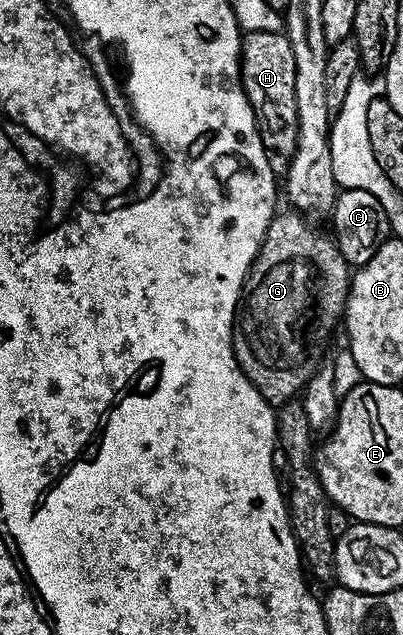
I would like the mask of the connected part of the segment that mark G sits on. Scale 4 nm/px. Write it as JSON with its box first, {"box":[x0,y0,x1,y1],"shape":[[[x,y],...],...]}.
{"box":[234,209,352,405],"shape":[[[286,209],[286,212],[275,214],[274,219],[268,225],[268,229],[262,238],[260,249],[256,253],[256,257],[252,261],[252,265],[246,274],[246,280],[242,286],[242,296],[238,299],[238,310],[234,312],[234,356],[238,362],[238,368],[248,377],[248,381],[252,381],[252,385],[256,385],[258,392],[267,399],[271,405],[281,405],[295,398],[306,386],[306,383],[314,375],[314,370],[318,366],[320,360],[319,353],[313,351],[310,346],[317,341],[318,335],[318,310],[322,310],[322,327],[326,331],[330,331],[334,327],[334,322],[343,318],[346,309],[346,298],[350,292],[350,276],[352,268],[350,264],[344,261],[344,257],[340,253],[340,249],[334,243],[333,238],[317,235],[312,228],[309,227],[307,216],[293,210]]]}

